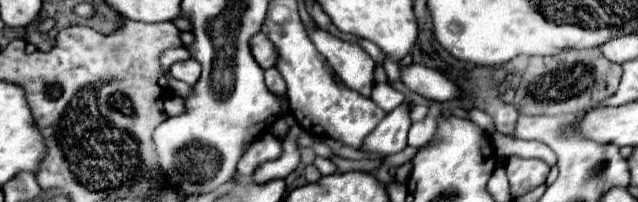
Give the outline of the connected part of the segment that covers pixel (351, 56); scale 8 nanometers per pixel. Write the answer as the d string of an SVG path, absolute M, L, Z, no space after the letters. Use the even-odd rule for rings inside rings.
M322 29L312 31L310 39L346 87L358 91L364 97L372 95L376 83L374 61L364 49L360 49L356 43L342 41Z

